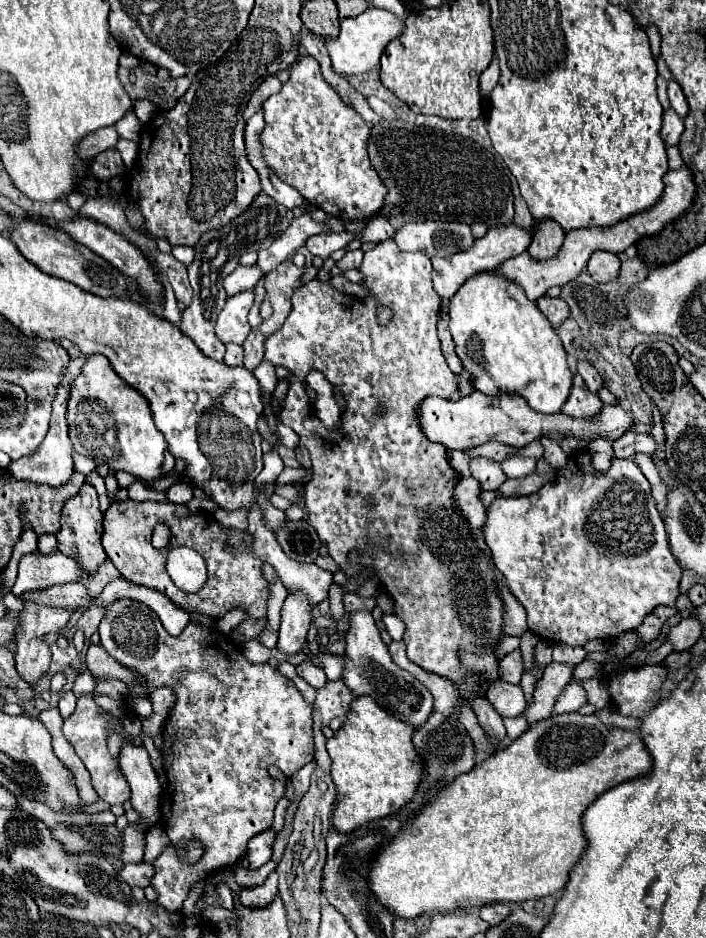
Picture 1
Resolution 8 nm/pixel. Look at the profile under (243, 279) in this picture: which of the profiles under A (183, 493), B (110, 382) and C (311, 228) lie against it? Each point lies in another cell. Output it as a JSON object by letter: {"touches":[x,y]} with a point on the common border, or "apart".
{"A":"apart","B":"apart","C":{"touches":[260,268]}}

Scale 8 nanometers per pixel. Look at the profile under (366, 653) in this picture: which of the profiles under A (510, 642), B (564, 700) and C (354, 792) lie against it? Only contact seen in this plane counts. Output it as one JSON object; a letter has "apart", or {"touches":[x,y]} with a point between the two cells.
{"A":"apart","B":"apart","C":{"touches":[386,711]}}

